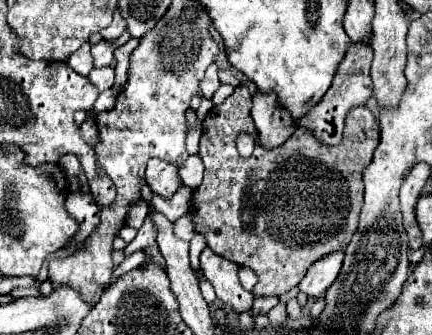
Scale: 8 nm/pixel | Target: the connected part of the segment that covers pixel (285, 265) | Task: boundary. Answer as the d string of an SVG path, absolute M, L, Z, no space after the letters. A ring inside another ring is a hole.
M239 86L239 88L235 88L235 92L233 92L223 104L211 108L211 112L209 112L209 114L205 116L205 120L203 120L203 126L205 126L205 128L203 128L203 136L201 136L201 144L199 144L199 156L201 156L203 164L205 164L205 178L203 178L201 186L193 192L193 206L195 206L193 222L195 222L195 230L201 232L201 234L205 234L207 246L209 246L215 254L219 254L219 256L223 256L223 258L227 258L227 260L231 260L231 262L235 262L235 264L239 264L239 266L249 266L249 268L257 274L259 282L257 282L255 288L253 288L253 296L281 296L281 294L285 294L287 290L295 288L295 286L301 282L301 278L305 276L307 268L309 268L313 262L321 260L323 256L327 256L327 254L331 254L331 252L337 252L337 250L345 250L345 248L347 248L347 244L349 244L353 232L357 230L359 212L361 212L361 206L363 206L363 170L371 164L373 152L375 152L377 144L379 144L379 124L377 124L377 120L375 120L375 116L373 116L371 110L367 110L365 106L361 106L361 108L353 108L353 112L349 112L349 116L347 116L347 120L345 120L345 130L343 130L343 142L341 142L339 146L325 146L325 144L313 140L311 132L297 128L297 130L293 132L293 136L291 136L281 148L265 150L265 148L259 146L259 138L255 126L253 126L253 118L251 118L251 94L249 94L247 86ZM251 132L254 132L253 135L256 137L255 150L253 150L253 154L251 154L251 158L241 158L241 156L237 154L235 138L237 138L239 134L249 134L249 136L251 136Z

